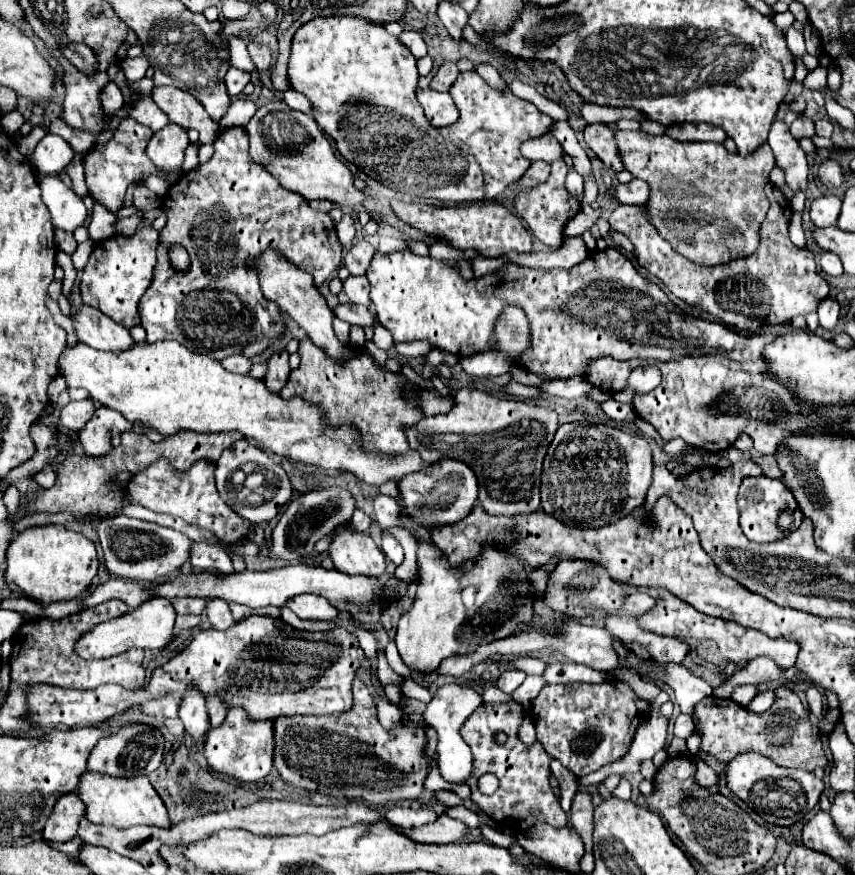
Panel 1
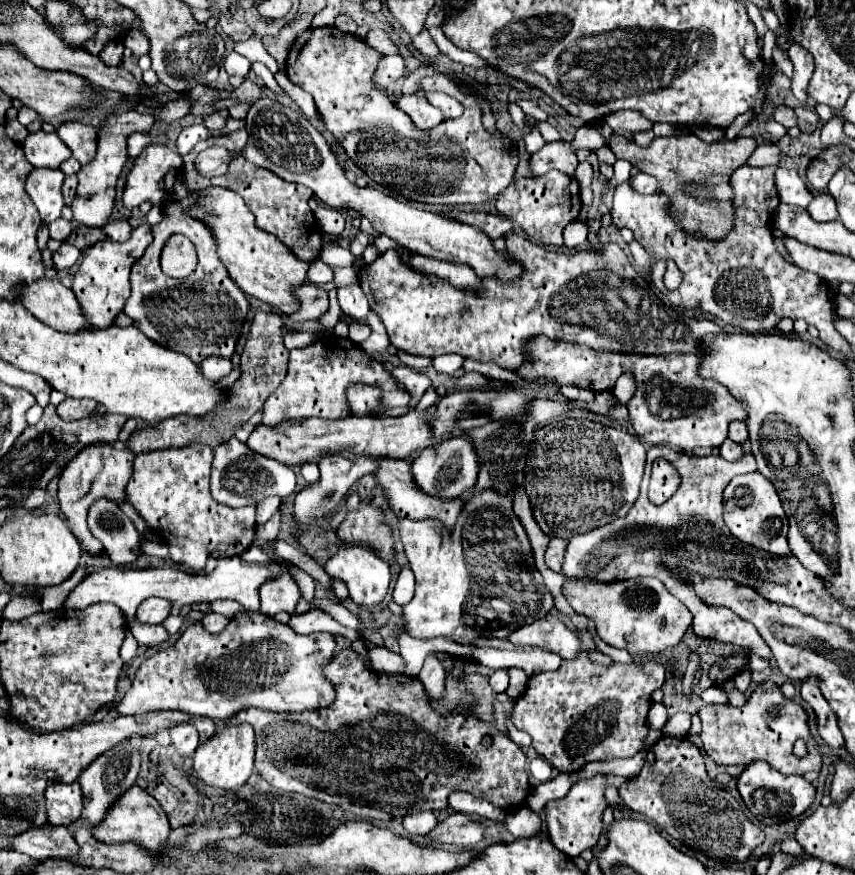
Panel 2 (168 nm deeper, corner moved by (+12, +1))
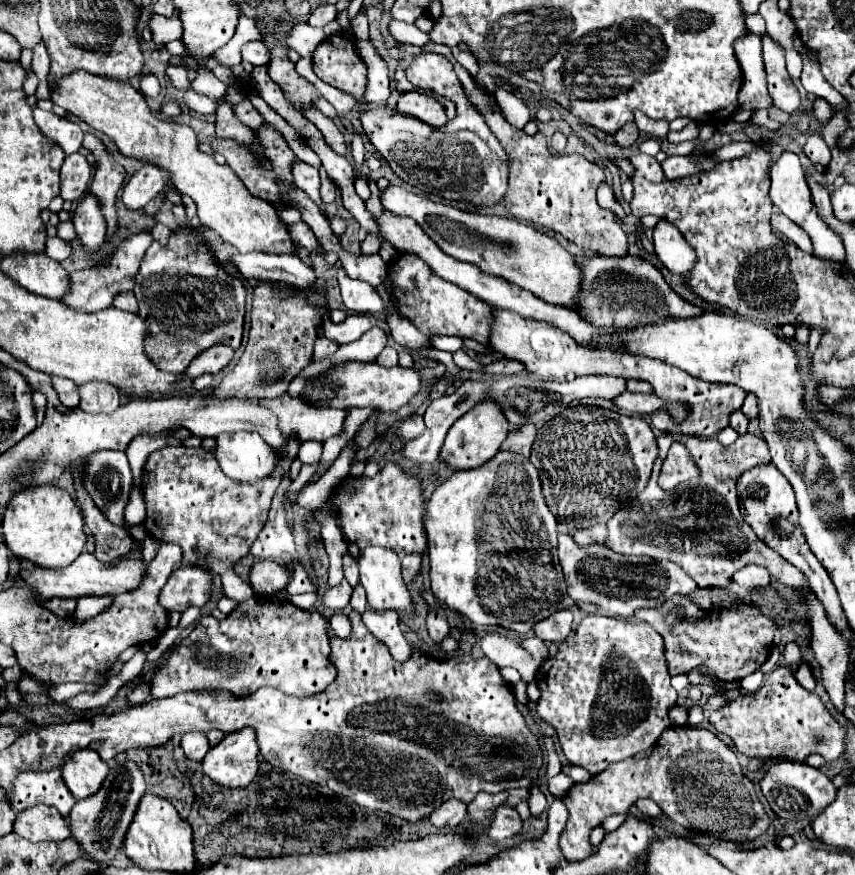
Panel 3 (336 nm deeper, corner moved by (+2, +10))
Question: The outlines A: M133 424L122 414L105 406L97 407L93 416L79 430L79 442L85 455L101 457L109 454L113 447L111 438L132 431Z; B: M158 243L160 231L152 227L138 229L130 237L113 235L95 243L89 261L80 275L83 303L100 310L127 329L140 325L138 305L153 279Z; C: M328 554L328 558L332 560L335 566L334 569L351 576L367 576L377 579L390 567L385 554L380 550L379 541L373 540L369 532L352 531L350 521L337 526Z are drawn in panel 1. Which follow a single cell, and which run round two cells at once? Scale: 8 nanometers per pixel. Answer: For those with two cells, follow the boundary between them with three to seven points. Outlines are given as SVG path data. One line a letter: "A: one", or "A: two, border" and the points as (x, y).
A: one
B: one
C: one

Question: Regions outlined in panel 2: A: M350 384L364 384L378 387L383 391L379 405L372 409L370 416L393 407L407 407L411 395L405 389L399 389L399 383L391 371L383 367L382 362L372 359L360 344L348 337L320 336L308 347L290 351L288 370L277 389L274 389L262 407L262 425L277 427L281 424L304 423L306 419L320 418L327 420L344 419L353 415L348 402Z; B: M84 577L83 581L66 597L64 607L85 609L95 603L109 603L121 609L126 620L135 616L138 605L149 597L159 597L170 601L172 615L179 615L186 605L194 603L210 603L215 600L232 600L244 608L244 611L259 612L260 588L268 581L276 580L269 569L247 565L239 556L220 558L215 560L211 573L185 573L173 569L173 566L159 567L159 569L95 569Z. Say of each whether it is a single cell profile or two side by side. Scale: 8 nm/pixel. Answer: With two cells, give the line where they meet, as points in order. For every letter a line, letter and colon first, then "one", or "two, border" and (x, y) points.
A: one
B: one

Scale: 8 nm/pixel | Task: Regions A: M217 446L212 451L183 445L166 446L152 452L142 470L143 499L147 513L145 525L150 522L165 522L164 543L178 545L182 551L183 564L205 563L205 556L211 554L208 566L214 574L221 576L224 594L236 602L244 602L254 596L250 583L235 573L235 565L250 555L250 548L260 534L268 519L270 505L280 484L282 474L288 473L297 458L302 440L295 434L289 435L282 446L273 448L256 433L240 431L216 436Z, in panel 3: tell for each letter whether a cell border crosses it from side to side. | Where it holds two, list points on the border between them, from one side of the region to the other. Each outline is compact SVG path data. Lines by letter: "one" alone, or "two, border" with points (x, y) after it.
A: two, border (274, 448), (275, 467), (266, 476), (252, 484), (229, 477), (219, 467), (213, 452)

